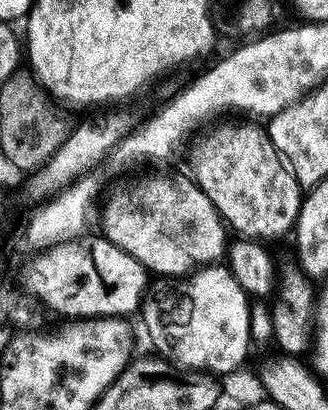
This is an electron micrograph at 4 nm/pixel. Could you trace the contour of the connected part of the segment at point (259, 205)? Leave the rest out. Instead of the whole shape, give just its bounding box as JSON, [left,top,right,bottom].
[193,124,305,243]

